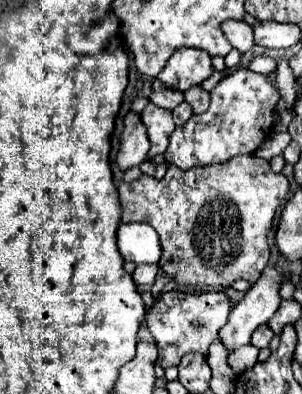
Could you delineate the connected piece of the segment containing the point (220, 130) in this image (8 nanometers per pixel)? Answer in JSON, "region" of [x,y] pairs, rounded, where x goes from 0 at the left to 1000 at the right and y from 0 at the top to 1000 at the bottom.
{"region":[[[825,173],[765,178],[699,228],[692,279],[679,289],[632,294],[632,305],[579,325],[566,340],[566,365],[546,386],[546,406],[593,426],[639,426],[752,411],[791,391],[838,391],[904,330],[897,315],[911,310],[917,259],[924,239],[911,223],[897,223],[884,193],[831,183]]]}

